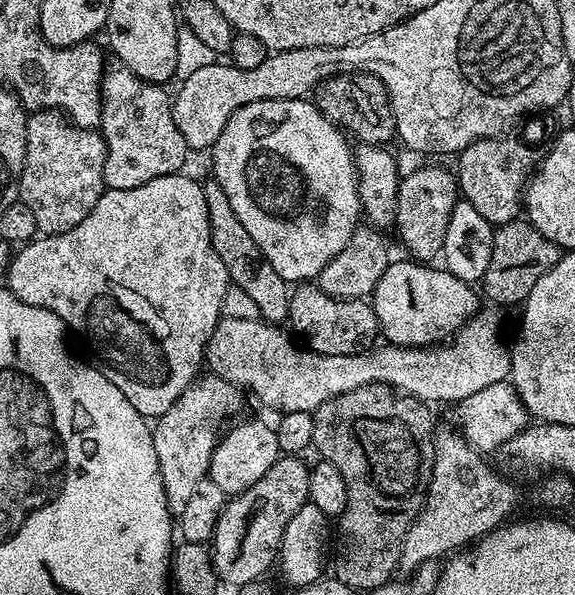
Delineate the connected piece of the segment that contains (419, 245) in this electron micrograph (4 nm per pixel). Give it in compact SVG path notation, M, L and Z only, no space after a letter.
M423 164L416 172L405 175L399 181L392 226L398 229L398 238L411 259L426 264L441 255L450 213L459 200L458 179L442 166Z

